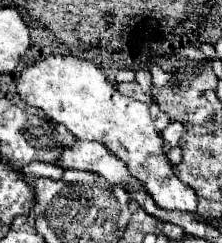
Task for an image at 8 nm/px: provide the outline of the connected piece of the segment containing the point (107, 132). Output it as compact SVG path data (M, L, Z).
M72 55L42 57L20 73L16 87L26 105L42 109L52 123L68 127L76 139L98 141L108 147L112 155L122 159L128 171L144 183L146 191L160 209L196 211L198 197L176 177L174 167L162 153L162 137L154 131L148 103L118 93L118 89L108 83L104 73L92 61Z

